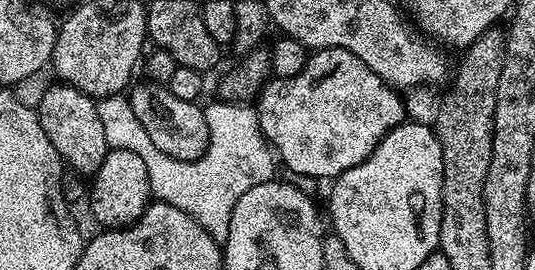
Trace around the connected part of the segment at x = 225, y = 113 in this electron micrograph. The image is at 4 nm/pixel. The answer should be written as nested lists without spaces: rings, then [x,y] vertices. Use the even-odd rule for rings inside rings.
[[[114,94],[108,98],[98,99],[101,125],[105,127],[108,143],[113,144],[116,150],[137,152],[137,156],[141,156],[142,162],[145,163],[145,172],[149,172],[149,188],[152,195],[160,202],[181,208],[181,212],[197,220],[197,224],[201,224],[201,228],[205,228],[205,232],[209,232],[209,236],[213,236],[213,240],[220,244],[226,242],[229,236],[233,208],[237,208],[237,200],[241,200],[241,196],[245,196],[249,188],[262,182],[272,181],[276,177],[275,162],[277,166],[277,158],[272,147],[259,131],[258,109],[254,105],[234,100],[222,101],[213,103],[211,107],[208,105],[203,111],[209,130],[207,151],[200,158],[177,160],[173,156],[165,156],[165,152],[161,152],[161,148],[157,148],[157,144],[153,144],[153,140],[145,136],[145,128],[141,128],[141,120],[133,116],[130,97]]]

